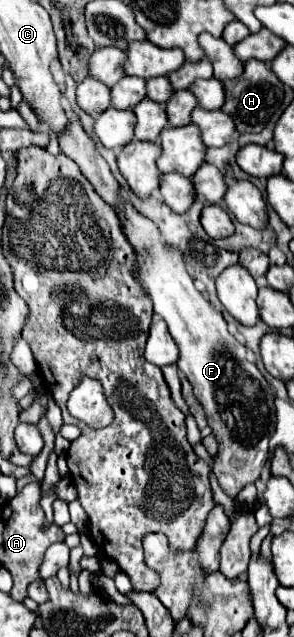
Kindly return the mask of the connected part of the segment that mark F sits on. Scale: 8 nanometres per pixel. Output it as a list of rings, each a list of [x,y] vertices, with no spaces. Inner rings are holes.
[[[123,202],[121,208],[117,210],[117,214],[119,214],[119,220],[121,220],[121,226],[123,226],[127,240],[131,242],[133,250],[137,250],[137,260],[139,260],[137,262],[137,276],[139,276],[145,292],[153,300],[155,312],[167,322],[169,332],[179,346],[177,366],[191,380],[193,394],[201,402],[205,416],[207,416],[207,422],[209,422],[213,436],[217,440],[219,448],[217,448],[213,462],[211,462],[211,472],[217,478],[223,492],[229,498],[235,498],[243,486],[259,480],[259,474],[261,474],[265,460],[269,456],[269,438],[275,432],[275,404],[273,404],[273,396],[269,394],[269,384],[263,378],[263,374],[259,372],[259,368],[255,364],[247,362],[245,346],[229,334],[227,322],[223,320],[223,316],[209,306],[209,300],[203,298],[201,292],[197,292],[197,288],[193,286],[193,278],[187,274],[187,270],[183,266],[181,252],[177,248],[165,250],[159,242],[157,226],[151,220],[147,220],[145,216],[141,216],[131,206],[131,202]]]

